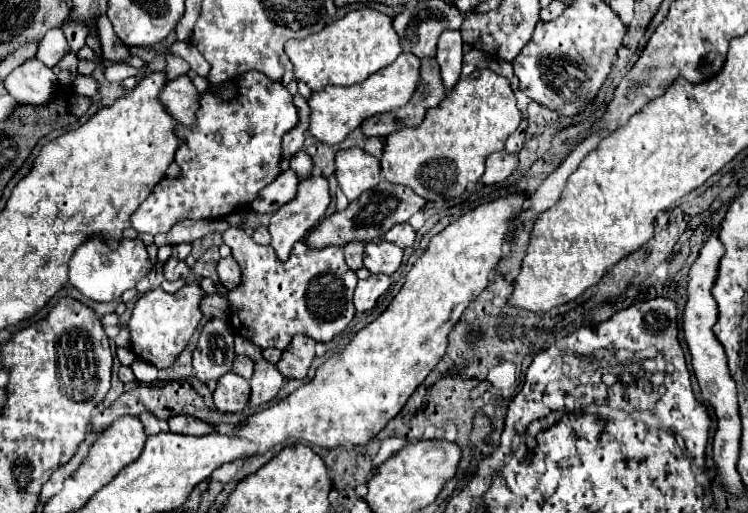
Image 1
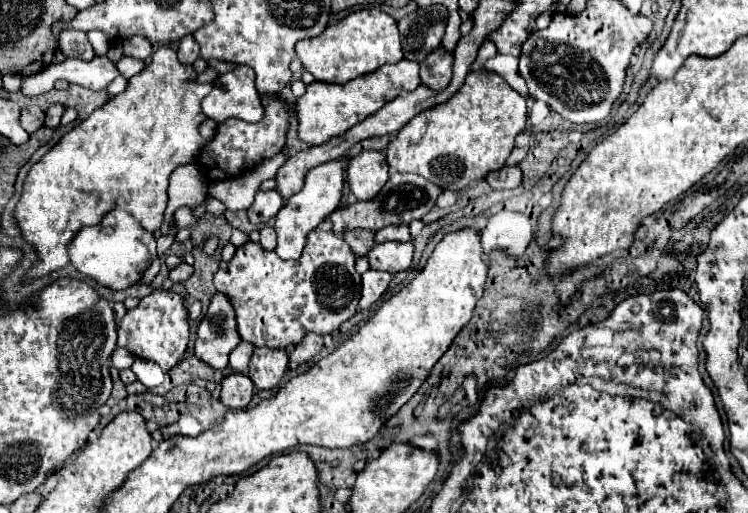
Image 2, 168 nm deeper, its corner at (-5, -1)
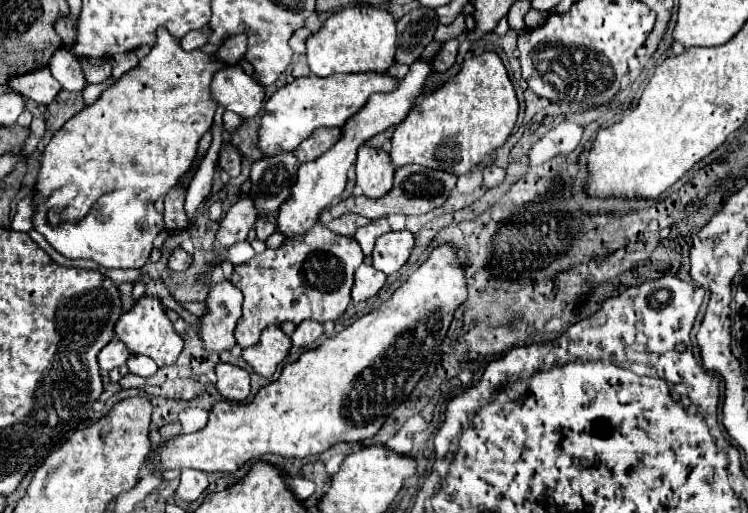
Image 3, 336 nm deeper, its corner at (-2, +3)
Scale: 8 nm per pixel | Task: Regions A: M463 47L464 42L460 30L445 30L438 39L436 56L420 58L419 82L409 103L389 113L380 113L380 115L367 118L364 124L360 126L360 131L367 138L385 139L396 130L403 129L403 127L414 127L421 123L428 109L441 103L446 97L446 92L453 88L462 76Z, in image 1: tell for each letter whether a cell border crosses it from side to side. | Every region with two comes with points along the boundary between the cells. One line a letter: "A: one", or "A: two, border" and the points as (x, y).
A: two, border (436, 56), (442, 84), (447, 90)

